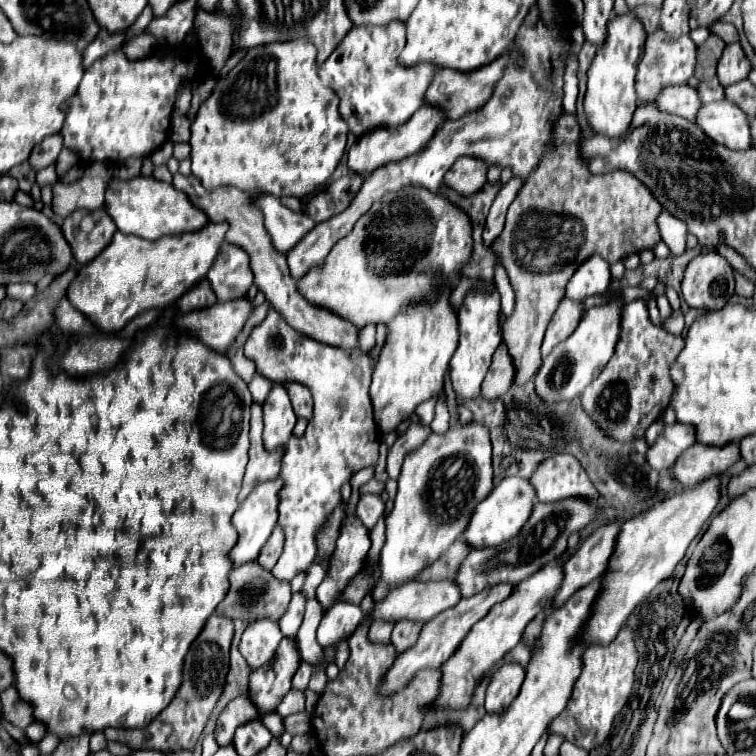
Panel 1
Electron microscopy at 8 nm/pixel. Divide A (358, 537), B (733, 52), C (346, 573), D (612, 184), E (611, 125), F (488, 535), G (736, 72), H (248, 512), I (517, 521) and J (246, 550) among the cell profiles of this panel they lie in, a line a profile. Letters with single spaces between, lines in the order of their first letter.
A C
B G
D
E
F I
H J

